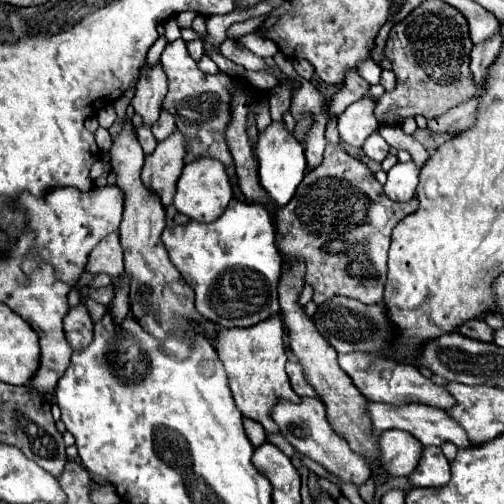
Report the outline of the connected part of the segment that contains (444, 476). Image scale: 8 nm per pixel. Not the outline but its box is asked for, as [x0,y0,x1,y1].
[408,446,450,486]

